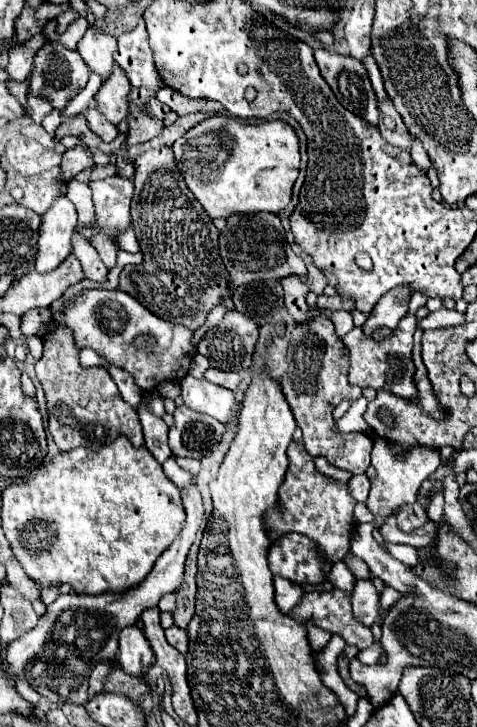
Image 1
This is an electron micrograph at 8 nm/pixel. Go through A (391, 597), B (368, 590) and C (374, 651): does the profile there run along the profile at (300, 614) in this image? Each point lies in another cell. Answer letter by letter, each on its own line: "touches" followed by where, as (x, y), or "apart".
A: apart
B: touches (353, 614)
C: touches (366, 647)

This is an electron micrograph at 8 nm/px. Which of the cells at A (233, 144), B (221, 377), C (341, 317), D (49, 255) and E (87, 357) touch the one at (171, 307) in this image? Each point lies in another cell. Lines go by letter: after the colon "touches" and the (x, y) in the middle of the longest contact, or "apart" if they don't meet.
A: touches (187, 184)
B: apart
C: apart
D: apart
E: apart

